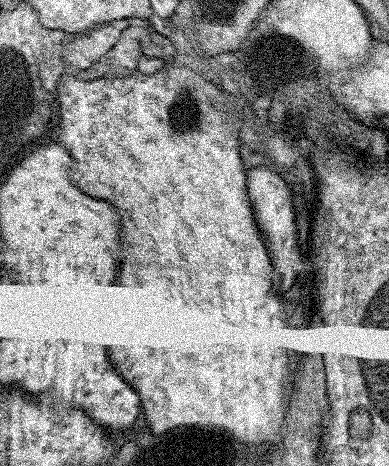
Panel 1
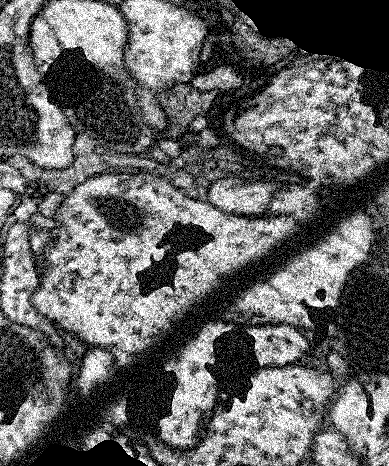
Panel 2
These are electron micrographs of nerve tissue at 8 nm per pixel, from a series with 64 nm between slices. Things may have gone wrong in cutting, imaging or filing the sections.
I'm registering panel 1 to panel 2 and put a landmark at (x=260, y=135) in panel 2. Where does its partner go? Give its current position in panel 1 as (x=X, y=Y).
(x=339, y=198)

